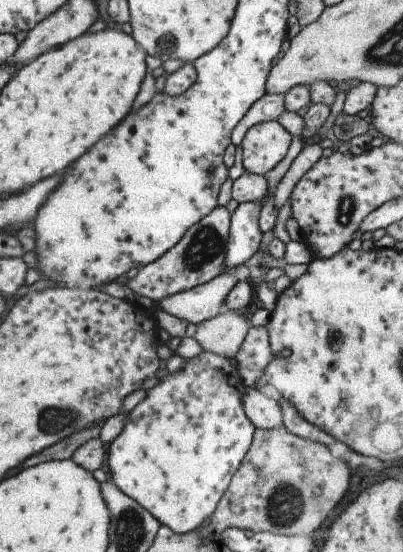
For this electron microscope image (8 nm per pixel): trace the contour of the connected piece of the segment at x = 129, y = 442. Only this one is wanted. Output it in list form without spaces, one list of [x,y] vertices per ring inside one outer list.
[[[202,350],[197,358],[185,360],[181,372],[163,376],[159,384],[148,390],[145,398],[129,411],[121,432],[108,445],[110,481],[173,534],[193,532],[210,516],[251,444],[255,428],[243,414],[241,388],[232,360]]]

